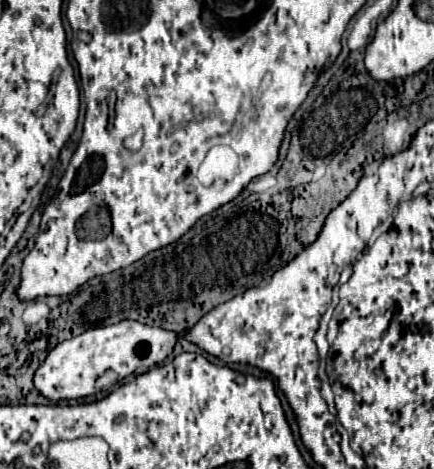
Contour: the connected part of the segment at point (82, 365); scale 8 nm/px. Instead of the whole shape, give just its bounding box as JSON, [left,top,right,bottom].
[35,320,175,400]

